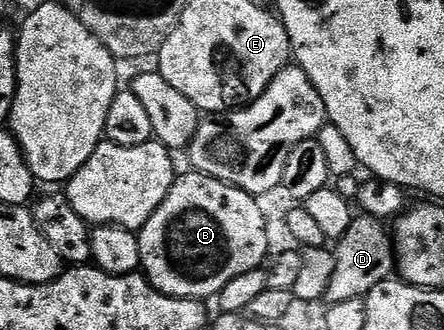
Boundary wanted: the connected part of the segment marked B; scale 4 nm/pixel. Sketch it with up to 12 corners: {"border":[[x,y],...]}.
{"border":[[175,178],[137,232],[160,293],[210,301],[267,262],[255,196]]}

